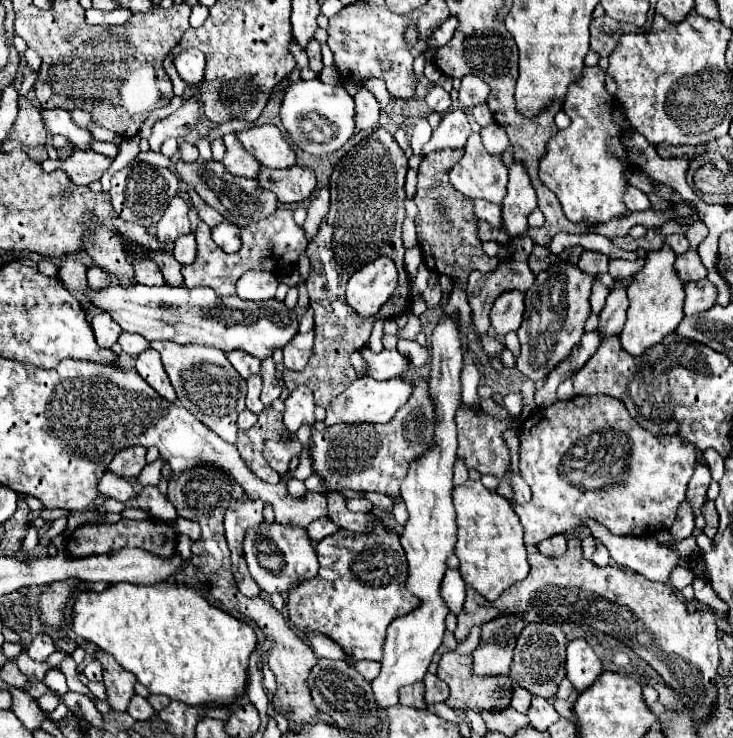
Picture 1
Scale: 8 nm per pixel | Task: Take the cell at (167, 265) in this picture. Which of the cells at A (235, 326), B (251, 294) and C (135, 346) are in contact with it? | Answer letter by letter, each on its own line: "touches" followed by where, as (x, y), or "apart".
A: touches (173, 285)
B: apart
C: apart

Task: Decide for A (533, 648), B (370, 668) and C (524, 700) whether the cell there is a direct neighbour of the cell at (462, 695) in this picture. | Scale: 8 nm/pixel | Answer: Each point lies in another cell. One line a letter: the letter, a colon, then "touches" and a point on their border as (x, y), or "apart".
A: touches (511, 680)
B: apart
C: touches (511, 695)

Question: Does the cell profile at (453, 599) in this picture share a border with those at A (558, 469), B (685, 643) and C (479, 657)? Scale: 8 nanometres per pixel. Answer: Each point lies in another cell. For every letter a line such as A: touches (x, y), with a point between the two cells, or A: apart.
A: apart
B: touches (464, 600)
C: apart

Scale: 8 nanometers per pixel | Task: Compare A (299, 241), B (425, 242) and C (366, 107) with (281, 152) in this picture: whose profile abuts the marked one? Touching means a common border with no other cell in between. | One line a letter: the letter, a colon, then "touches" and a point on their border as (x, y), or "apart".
A: apart
B: apart
C: apart

